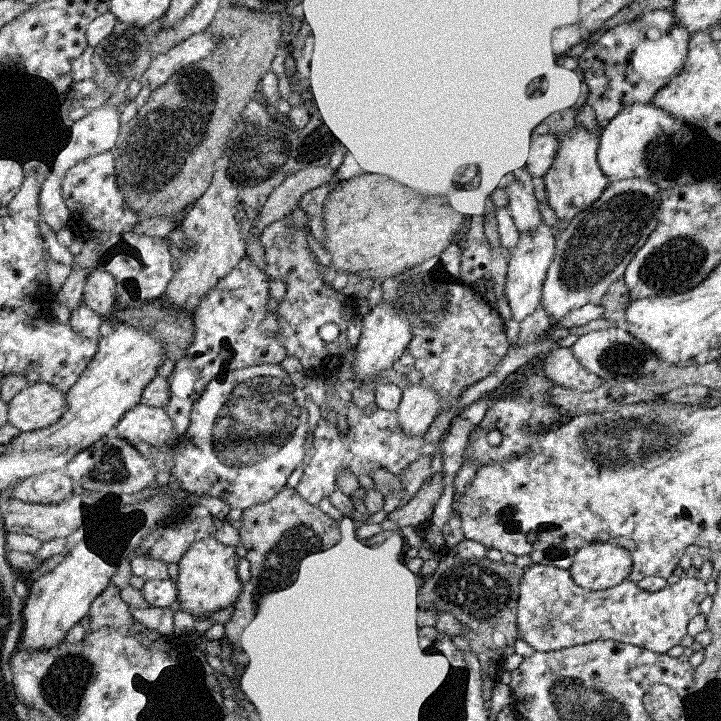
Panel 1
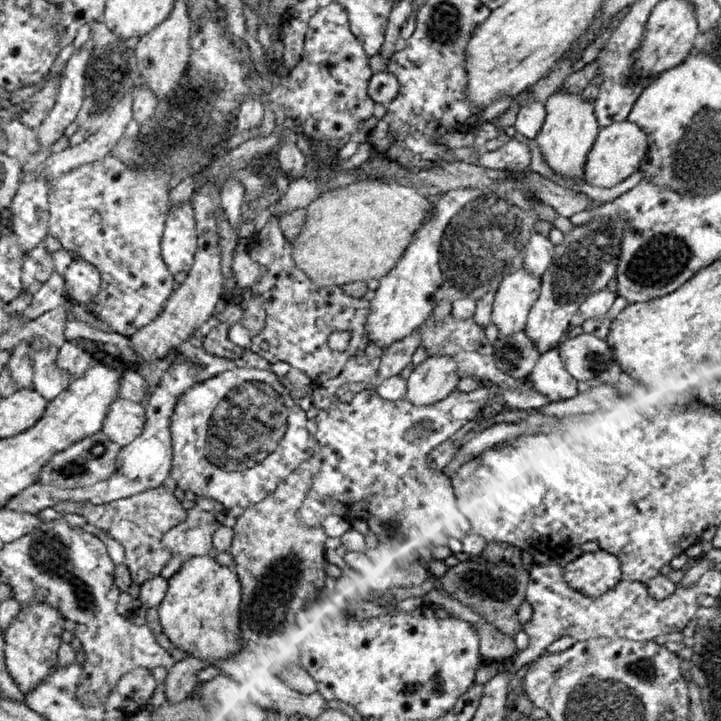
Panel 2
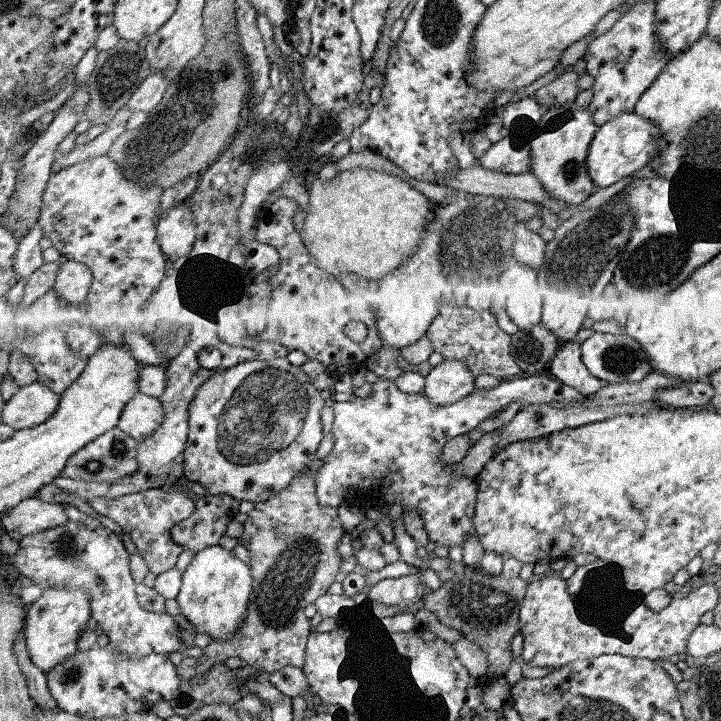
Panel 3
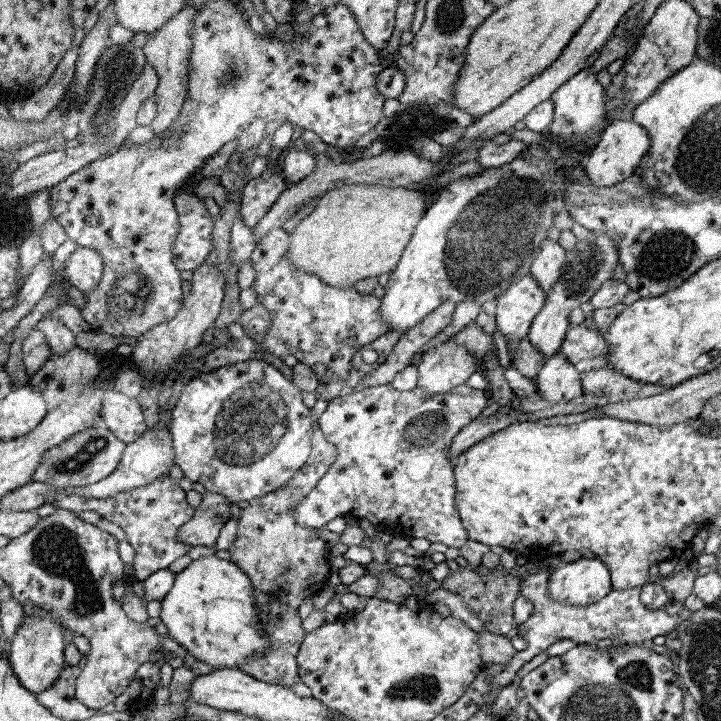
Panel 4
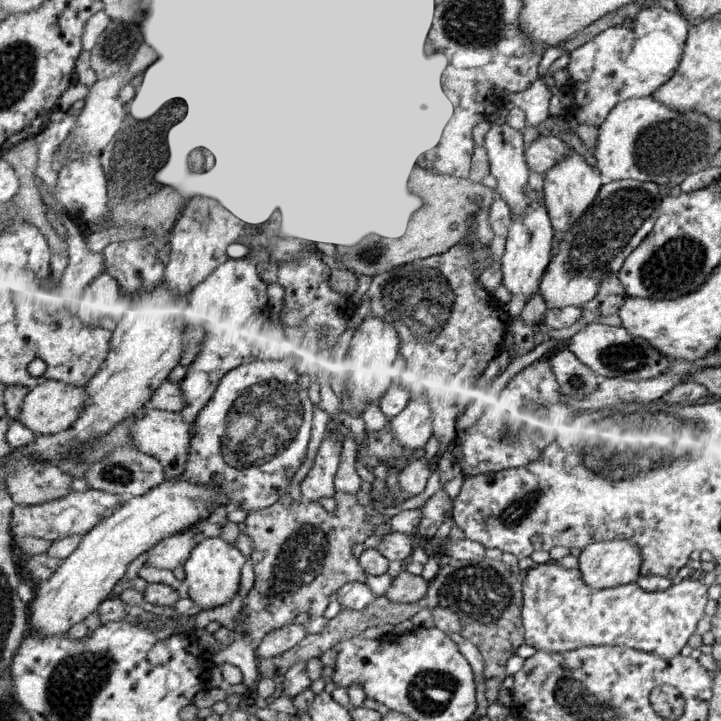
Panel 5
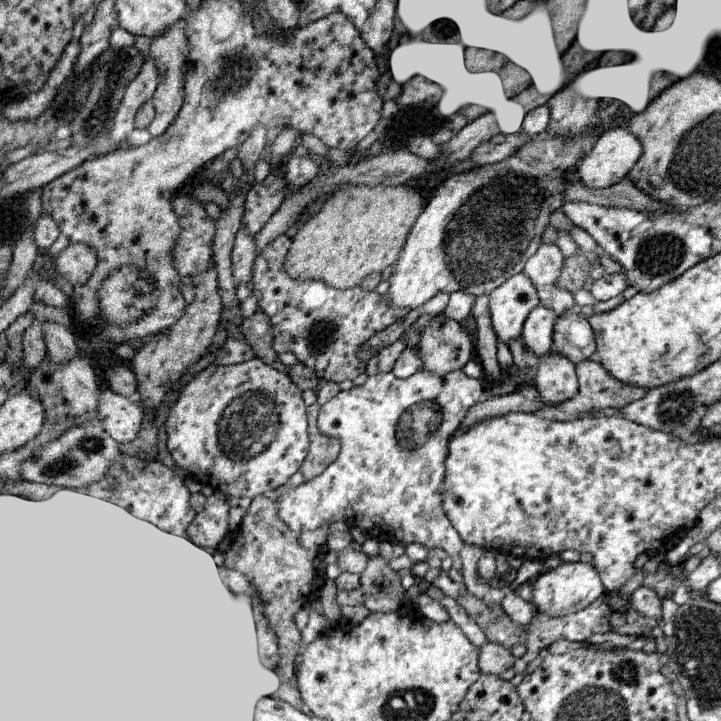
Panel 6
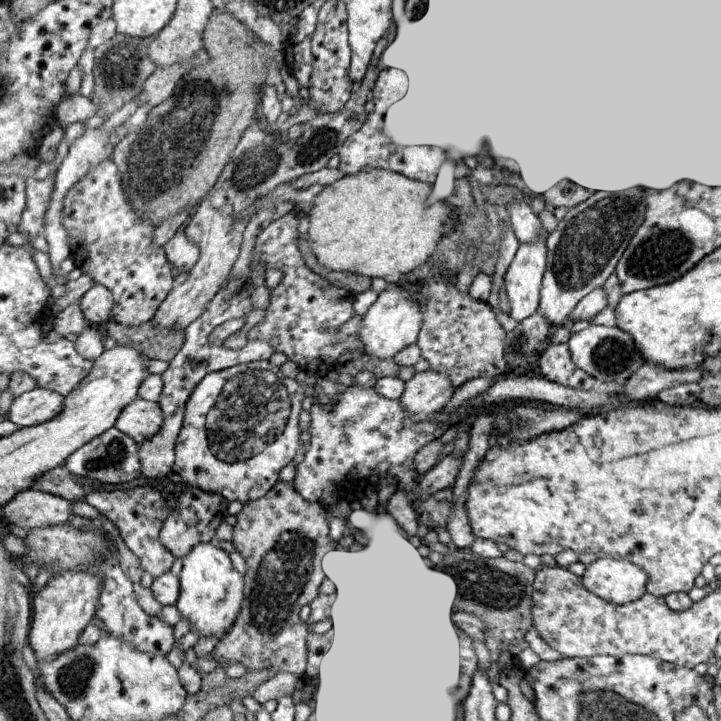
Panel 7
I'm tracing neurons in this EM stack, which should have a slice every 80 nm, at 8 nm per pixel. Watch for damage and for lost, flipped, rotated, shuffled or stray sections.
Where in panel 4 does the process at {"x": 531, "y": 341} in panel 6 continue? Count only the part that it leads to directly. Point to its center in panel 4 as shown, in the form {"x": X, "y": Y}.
{"x": 590, "y": 267}

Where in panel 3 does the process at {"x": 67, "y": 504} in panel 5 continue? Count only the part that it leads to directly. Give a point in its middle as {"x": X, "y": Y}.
{"x": 33, "y": 516}

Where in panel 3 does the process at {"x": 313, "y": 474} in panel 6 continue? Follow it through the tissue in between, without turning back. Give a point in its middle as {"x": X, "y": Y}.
{"x": 292, "y": 542}

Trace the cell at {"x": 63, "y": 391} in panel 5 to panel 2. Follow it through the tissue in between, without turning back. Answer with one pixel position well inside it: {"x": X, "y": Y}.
{"x": 22, "y": 410}

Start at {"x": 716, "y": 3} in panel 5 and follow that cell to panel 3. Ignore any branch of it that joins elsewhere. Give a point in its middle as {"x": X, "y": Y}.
{"x": 683, "y": 17}

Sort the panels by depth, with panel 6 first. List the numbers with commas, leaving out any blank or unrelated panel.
6, 4, 2, 3, 7, 1, 5

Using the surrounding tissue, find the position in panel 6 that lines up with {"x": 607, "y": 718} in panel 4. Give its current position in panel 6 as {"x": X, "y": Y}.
{"x": 597, "y": 717}

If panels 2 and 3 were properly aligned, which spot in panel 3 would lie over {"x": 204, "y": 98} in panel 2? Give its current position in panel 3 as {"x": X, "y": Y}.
{"x": 213, "y": 88}

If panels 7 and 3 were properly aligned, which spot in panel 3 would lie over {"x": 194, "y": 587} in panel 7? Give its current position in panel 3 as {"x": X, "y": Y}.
{"x": 199, "y": 583}

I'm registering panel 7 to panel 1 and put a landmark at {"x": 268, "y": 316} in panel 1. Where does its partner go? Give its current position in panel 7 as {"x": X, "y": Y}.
{"x": 260, "y": 314}

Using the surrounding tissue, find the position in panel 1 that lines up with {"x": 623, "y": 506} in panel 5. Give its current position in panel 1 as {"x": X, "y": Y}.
{"x": 618, "y": 505}

